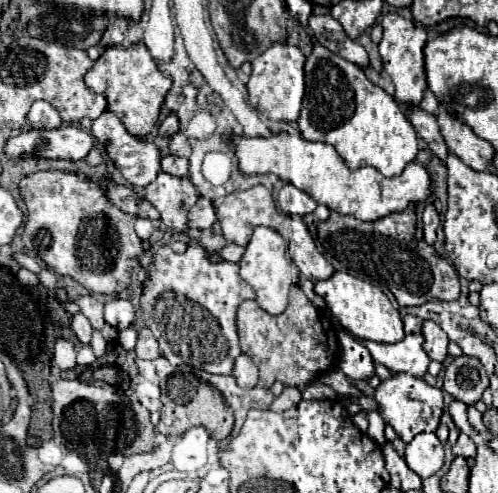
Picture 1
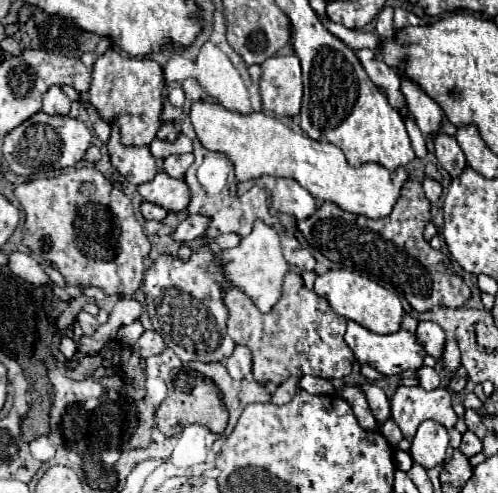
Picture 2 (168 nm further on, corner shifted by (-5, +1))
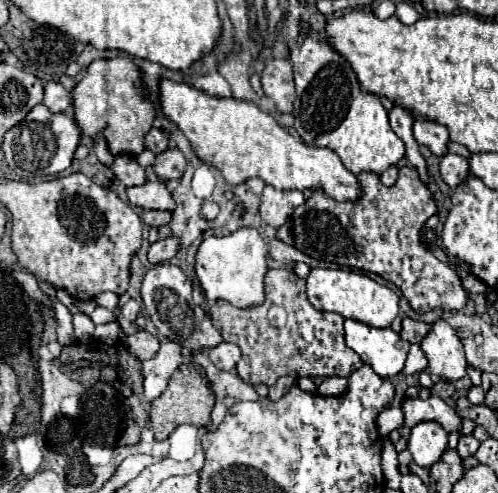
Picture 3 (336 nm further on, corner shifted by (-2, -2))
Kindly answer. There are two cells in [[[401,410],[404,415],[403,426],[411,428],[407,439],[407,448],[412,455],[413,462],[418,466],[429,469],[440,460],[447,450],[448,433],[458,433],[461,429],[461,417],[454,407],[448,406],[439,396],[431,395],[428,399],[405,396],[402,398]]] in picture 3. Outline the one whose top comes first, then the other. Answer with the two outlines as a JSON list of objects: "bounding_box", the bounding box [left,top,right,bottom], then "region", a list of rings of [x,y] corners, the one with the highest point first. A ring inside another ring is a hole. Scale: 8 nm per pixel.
[{"bounding_box":[401,395,461,433],"region":[[[404,395],[401,405],[403,426],[406,428],[412,429],[420,422],[434,421],[440,424],[446,433],[458,433],[461,429],[460,415],[439,396],[431,395],[428,399],[422,399]]]},{"bounding_box":[407,421,448,468],"region":[[[434,421],[416,424],[409,436],[407,448],[412,455],[413,462],[423,468],[431,468],[447,450],[448,433]]]}]

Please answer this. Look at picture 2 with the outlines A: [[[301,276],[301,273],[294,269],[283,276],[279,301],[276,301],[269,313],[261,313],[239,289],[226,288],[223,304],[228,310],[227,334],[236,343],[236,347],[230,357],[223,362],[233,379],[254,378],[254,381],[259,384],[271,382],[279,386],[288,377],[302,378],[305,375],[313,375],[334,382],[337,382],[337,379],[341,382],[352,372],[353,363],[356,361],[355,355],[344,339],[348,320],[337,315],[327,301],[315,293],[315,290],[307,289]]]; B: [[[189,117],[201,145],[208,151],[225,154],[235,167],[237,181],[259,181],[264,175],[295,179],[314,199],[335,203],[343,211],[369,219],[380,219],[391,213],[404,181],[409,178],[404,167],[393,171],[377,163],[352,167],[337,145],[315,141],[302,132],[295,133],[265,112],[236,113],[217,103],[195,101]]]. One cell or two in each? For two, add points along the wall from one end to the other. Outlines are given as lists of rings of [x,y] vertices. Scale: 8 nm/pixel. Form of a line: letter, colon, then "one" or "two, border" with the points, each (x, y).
A: two, border (236, 345), (242, 344), (250, 350), (252, 377)
B: one

